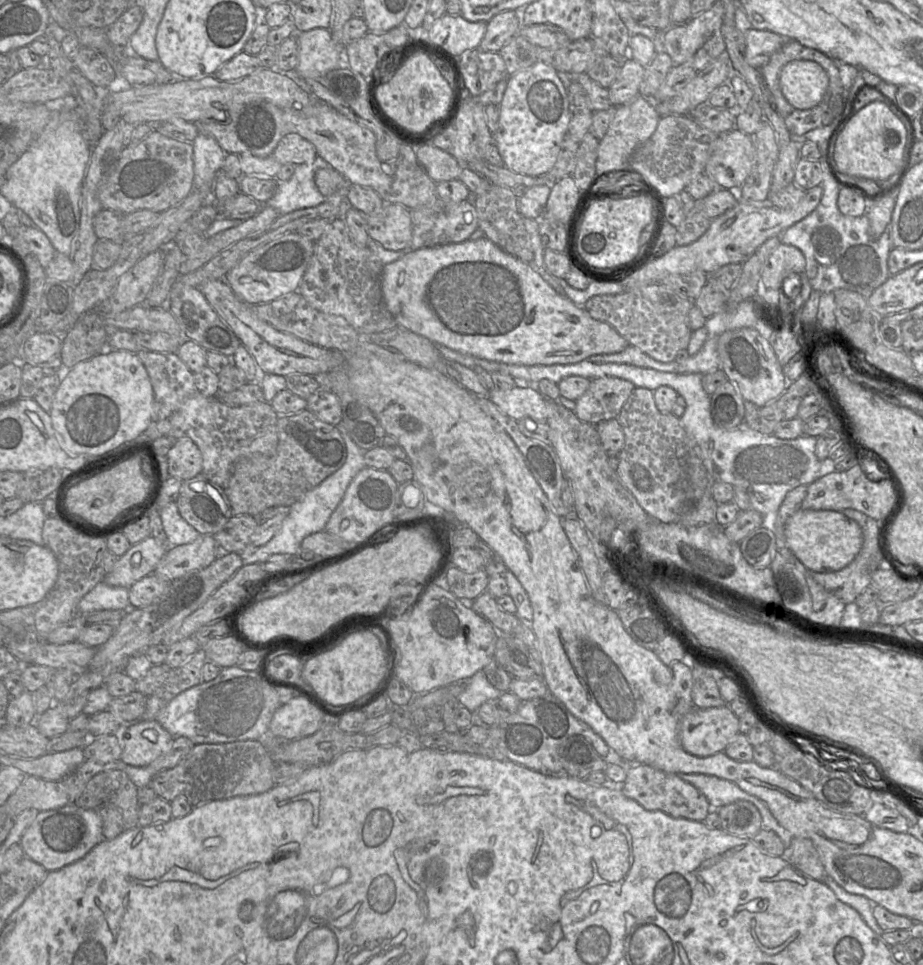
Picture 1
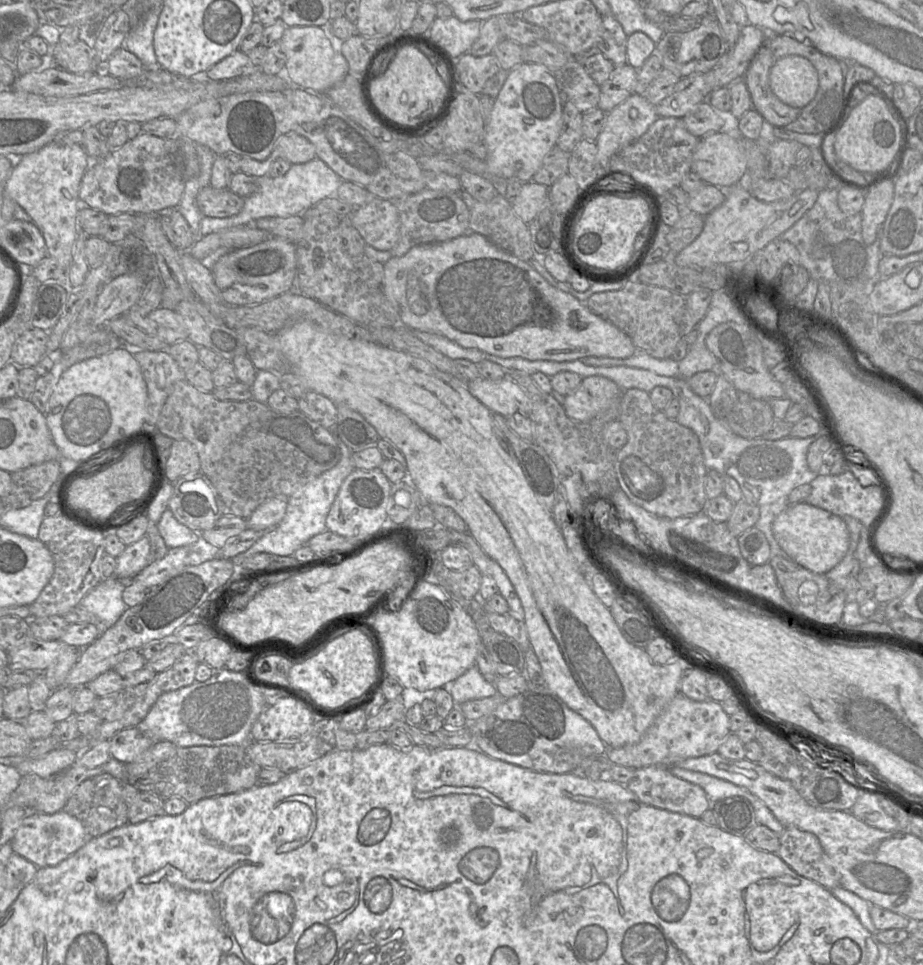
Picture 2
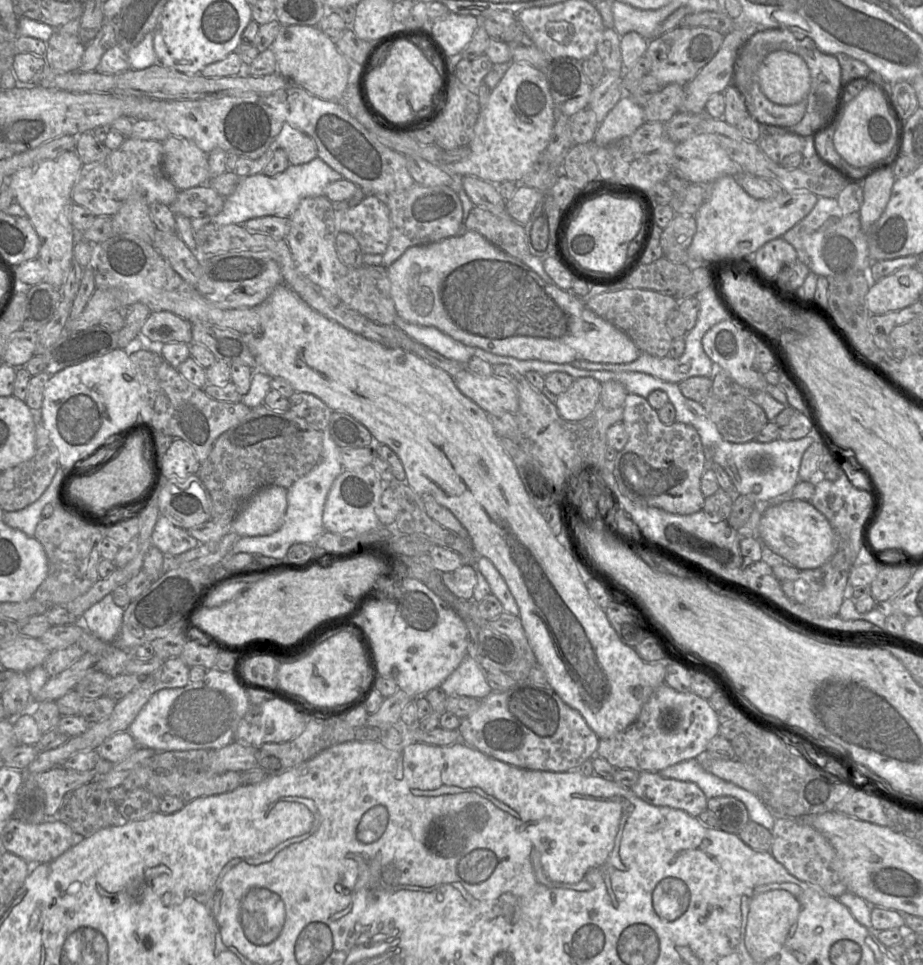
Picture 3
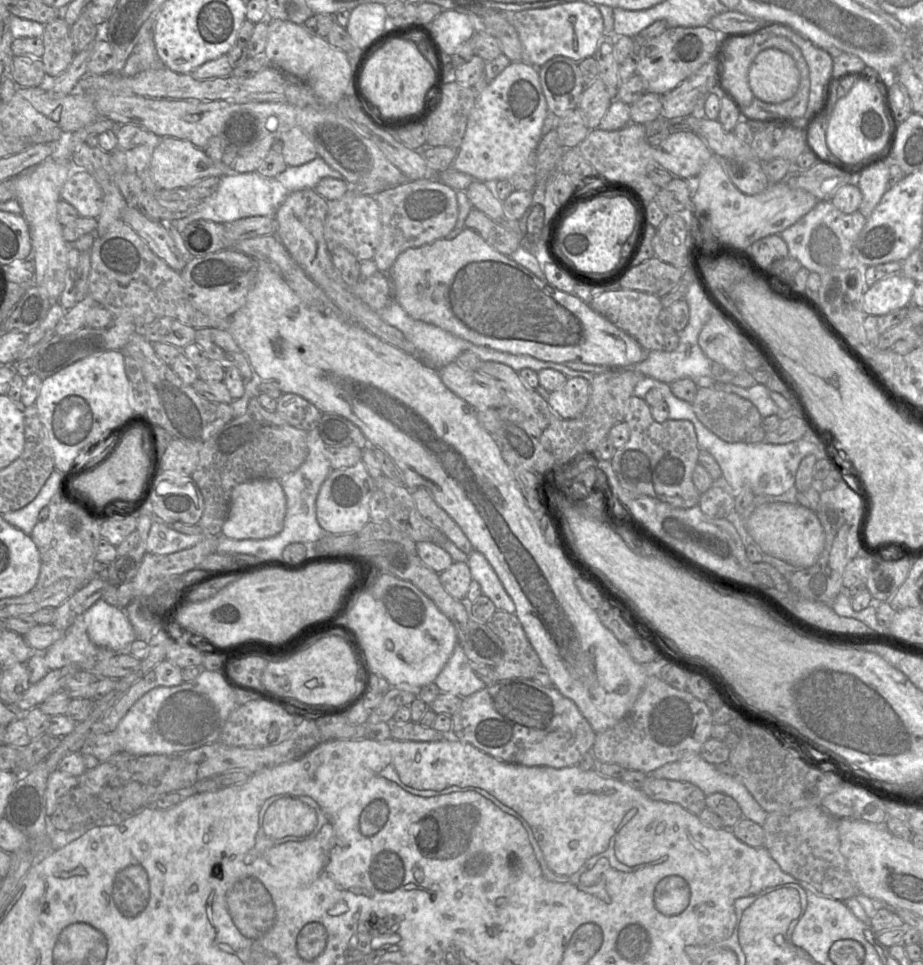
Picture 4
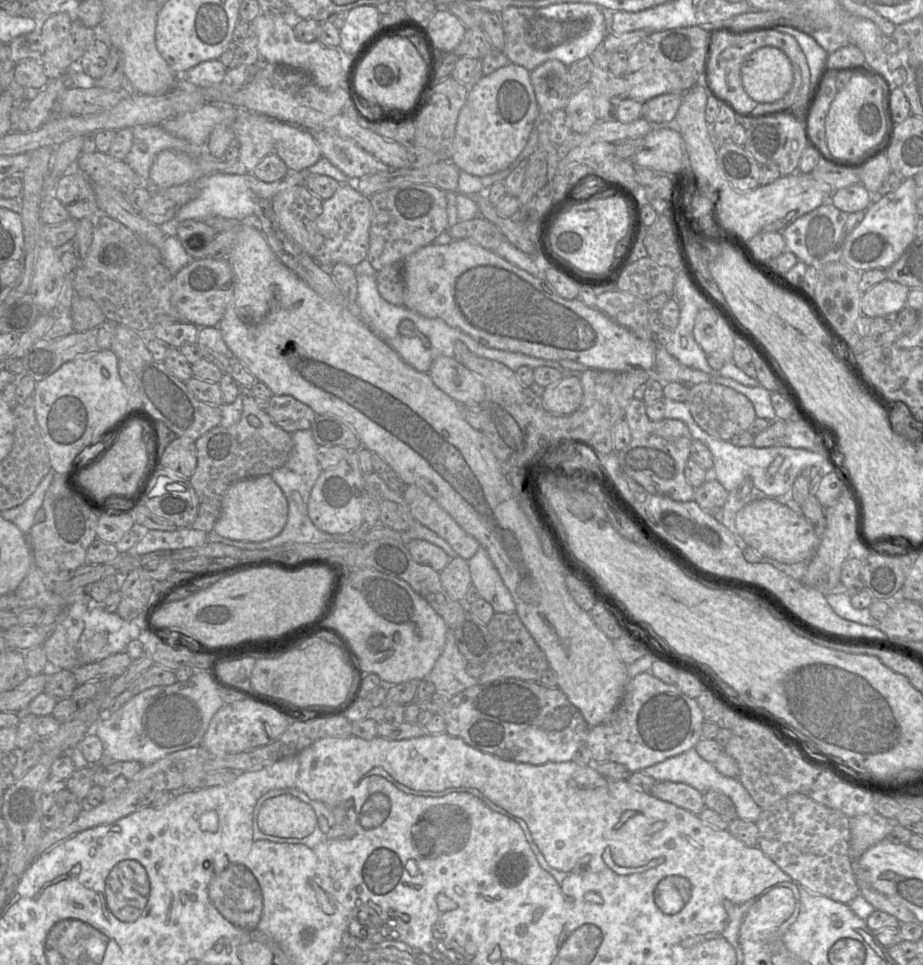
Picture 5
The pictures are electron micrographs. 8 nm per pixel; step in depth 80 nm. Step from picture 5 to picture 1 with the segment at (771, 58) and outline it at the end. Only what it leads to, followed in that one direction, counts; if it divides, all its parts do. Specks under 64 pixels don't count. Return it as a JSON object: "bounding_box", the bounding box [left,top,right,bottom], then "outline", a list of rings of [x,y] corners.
{"bounding_box":[780,60,829,110],"outline":[[[794,60],[780,73],[780,90],[787,102],[798,110],[817,106],[829,85],[825,70],[812,60]]]}

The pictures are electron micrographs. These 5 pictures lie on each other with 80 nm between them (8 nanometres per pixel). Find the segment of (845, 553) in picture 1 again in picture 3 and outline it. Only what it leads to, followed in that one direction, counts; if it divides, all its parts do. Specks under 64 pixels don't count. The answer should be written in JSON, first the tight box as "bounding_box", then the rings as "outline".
{"bounding_box":[759,501,836,569],"outline":[[[788,501],[768,508],[759,524],[759,539],[764,547],[799,569],[816,569],[836,552],[836,536],[828,519],[810,502]]]}

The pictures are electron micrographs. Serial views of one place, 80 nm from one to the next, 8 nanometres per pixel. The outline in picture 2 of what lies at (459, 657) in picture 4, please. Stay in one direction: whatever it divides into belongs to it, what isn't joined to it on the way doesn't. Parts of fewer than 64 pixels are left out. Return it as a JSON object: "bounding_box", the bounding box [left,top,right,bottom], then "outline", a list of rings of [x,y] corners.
{"bounding_box":[448,665,497,705],"outline":[[[474,665],[448,686],[456,705],[469,700],[496,695],[497,689]]]}

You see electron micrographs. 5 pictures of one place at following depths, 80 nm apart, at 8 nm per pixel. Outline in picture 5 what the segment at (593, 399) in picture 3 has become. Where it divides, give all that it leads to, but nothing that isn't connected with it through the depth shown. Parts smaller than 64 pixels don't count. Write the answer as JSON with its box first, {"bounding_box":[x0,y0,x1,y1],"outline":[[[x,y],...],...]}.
{"bounding_box":[541,376,582,416],"outline":[[[564,376],[558,383],[545,387],[541,400],[546,411],[556,416],[564,416],[579,408],[582,397],[580,379]]]}

